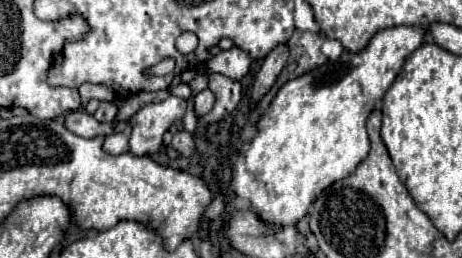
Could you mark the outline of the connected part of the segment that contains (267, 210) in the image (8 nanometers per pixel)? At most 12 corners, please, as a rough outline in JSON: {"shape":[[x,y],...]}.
{"shape":[[422,27],[284,83],[232,157],[236,195],[300,221],[370,151]]}

